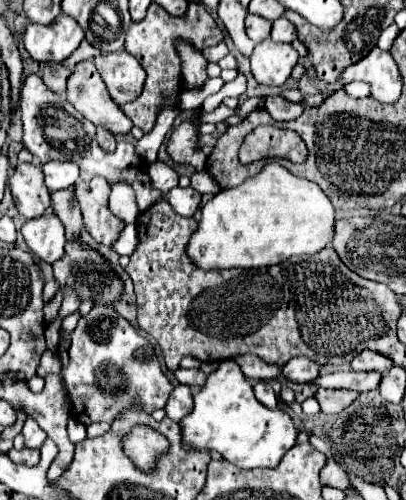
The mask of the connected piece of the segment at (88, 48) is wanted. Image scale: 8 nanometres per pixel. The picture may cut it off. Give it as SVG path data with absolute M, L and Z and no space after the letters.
M86 39L80 43L80 47L62 63L62 65L70 65L70 69L74 69L80 61L86 61L86 59L94 59L94 57L98 57L102 51L100 49L96 49L94 45L90 45Z

